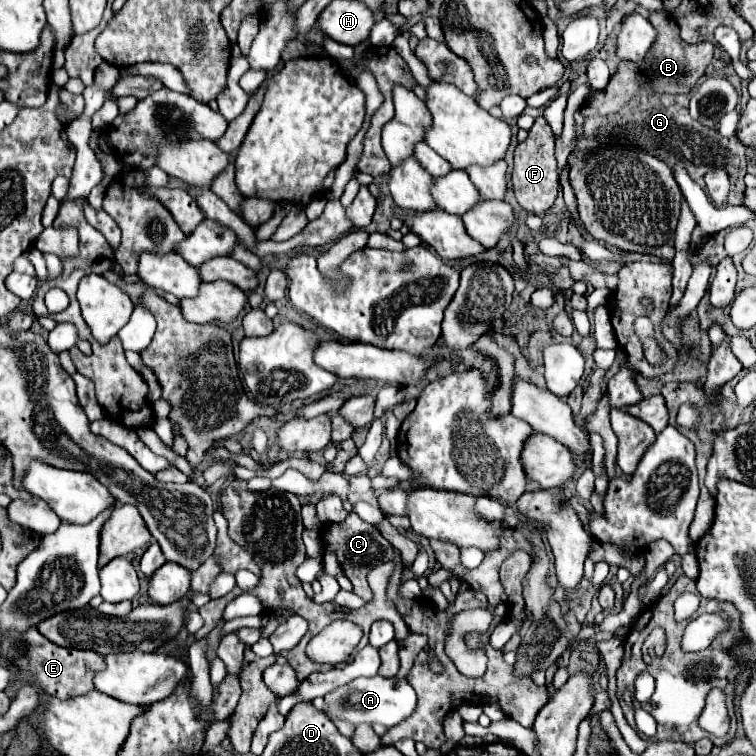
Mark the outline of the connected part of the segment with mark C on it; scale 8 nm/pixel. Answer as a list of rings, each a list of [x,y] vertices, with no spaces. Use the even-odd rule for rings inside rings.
[[[350,513],[342,523],[330,523],[328,529],[326,529],[326,525],[324,525],[322,539],[324,539],[324,543],[326,543],[330,549],[334,549],[334,553],[336,553],[336,557],[338,557],[338,561],[340,561],[340,567],[344,569],[346,577],[352,581],[352,587],[354,587],[352,591],[354,591],[356,595],[362,595],[366,601],[372,599],[372,591],[370,591],[370,587],[368,587],[368,583],[366,583],[366,573],[374,567],[374,563],[388,561],[388,559],[396,561],[396,571],[394,571],[394,575],[392,575],[390,589],[388,589],[388,595],[394,593],[392,597],[396,597],[396,591],[400,589],[400,583],[402,583],[400,577],[402,577],[404,563],[402,563],[402,559],[400,559],[400,553],[376,531],[374,525],[362,521],[356,513]]]

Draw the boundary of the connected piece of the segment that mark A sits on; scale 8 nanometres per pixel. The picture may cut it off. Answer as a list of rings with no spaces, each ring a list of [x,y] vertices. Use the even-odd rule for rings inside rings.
[[[374,675],[374,677],[358,677],[350,683],[346,683],[344,687],[338,687],[334,691],[330,691],[328,695],[324,695],[326,701],[326,717],[340,719],[340,721],[348,721],[350,725],[358,725],[358,723],[380,723],[384,727],[394,727],[398,725],[402,719],[406,719],[414,707],[416,707],[416,693],[410,687],[410,683],[406,679],[386,679],[382,675]]]

